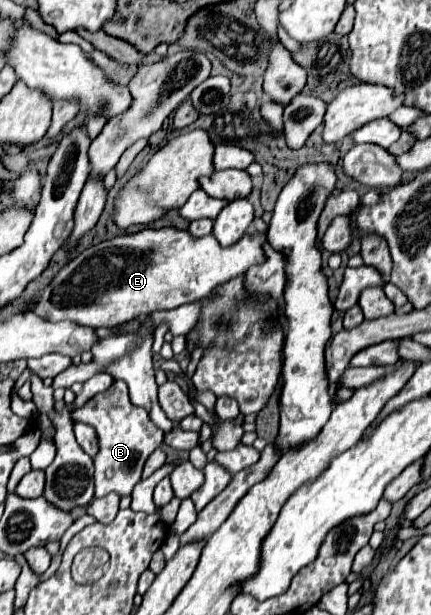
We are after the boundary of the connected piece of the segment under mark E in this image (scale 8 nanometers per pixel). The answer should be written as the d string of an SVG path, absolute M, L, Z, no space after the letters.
M145 228L133 234L121 234L111 240L89 246L71 262L67 262L51 280L51 284L35 298L33 310L51 322L71 320L81 326L91 328L113 328L133 318L143 318L155 310L171 310L181 304L197 302L211 294L211 290L227 284L229 280L245 274L251 266L263 264L267 260L263 244L267 242L267 232L255 230L253 234L243 234L235 244L221 248L213 234L195 238L187 230L179 228Z

